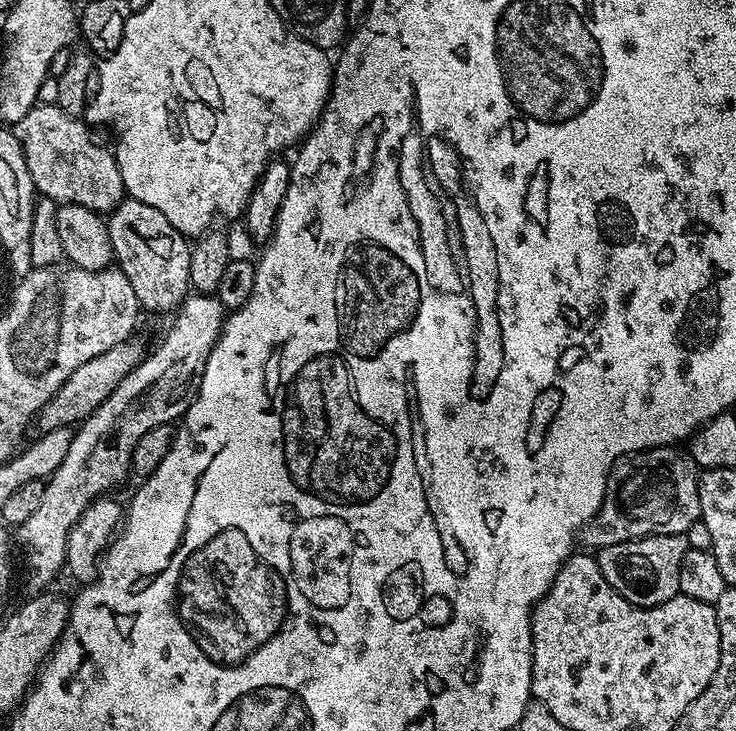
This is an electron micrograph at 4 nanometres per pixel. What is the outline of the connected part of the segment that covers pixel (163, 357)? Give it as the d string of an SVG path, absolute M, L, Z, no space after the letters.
M200 294L195 298L197 299L196 312L192 312L191 303L181 304L175 315L171 317L172 325L164 336L164 344L158 345L153 352L151 349L140 361L140 365L130 370L130 374L126 374L122 382L118 382L114 394L110 394L110 398L106 398L106 402L102 402L102 406L98 406L98 410L94 410L94 414L90 414L90 418L86 418L84 423L73 431L70 450L66 450L66 458L62 458L62 466L58 466L58 470L54 470L48 477L38 510L15 529L15 539L17 536L24 543L24 556L32 567L34 583L44 584L40 586L51 585L48 583L55 578L56 571L65 567L67 538L72 525L87 510L92 501L111 493L111 488L118 487L127 476L129 478L132 451L138 444L138 440L142 438L142 434L154 430L154 426L171 425L179 421L184 411L192 405L192 397L196 395L200 376L204 372L204 362L213 345L216 344L216 339L220 337L226 319L226 308L223 308L216 298L208 294Z

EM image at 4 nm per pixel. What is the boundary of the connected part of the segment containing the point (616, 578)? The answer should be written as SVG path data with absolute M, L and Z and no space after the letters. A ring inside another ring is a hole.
M687 535L643 536L640 540L627 540L601 548L595 553L595 558L606 582L610 582L622 598L640 608L653 608L679 593L678 570L688 549Z

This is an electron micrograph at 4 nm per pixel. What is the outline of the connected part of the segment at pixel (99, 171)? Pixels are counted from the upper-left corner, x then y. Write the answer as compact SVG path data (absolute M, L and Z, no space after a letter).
M37 103L21 121L14 125L16 140L20 144L22 154L26 158L26 166L30 170L30 178L34 182L37 193L46 199L52 199L57 206L77 204L93 208L95 212L108 214L125 199L122 174L118 170L116 153L111 147L103 148L91 136L89 125L83 119L66 114L56 104Z

